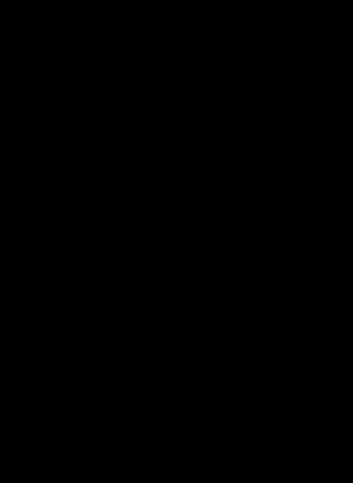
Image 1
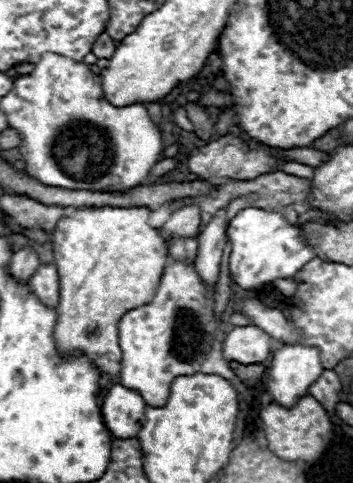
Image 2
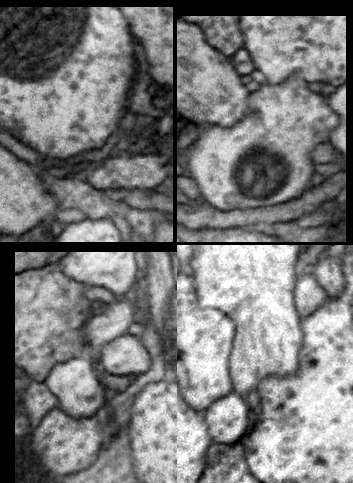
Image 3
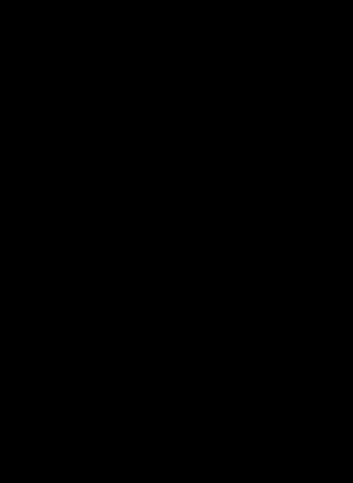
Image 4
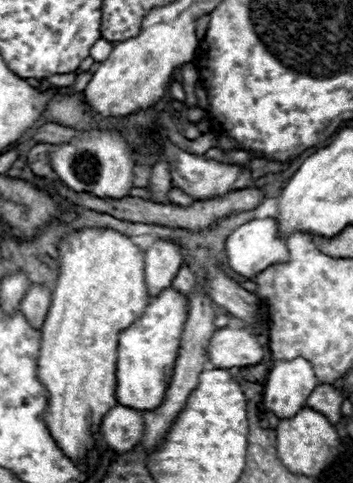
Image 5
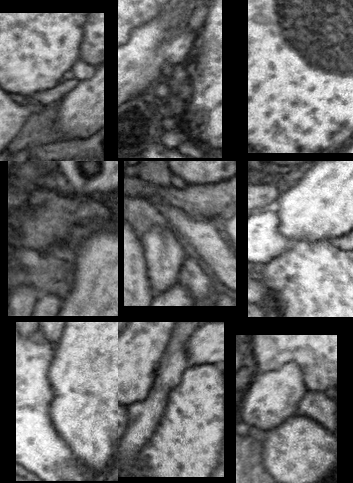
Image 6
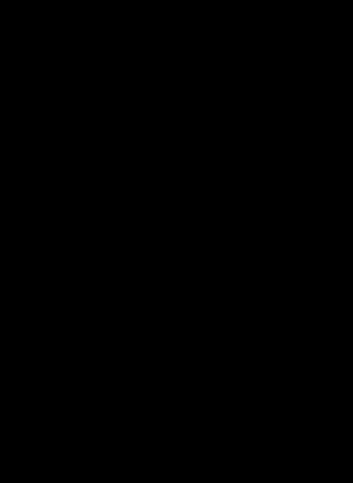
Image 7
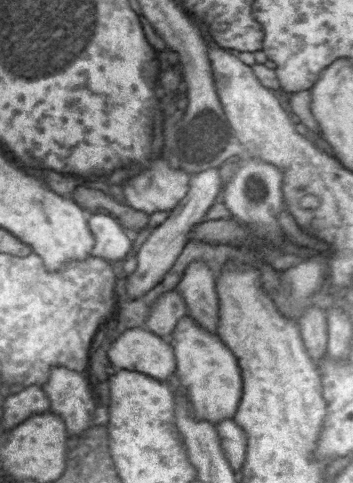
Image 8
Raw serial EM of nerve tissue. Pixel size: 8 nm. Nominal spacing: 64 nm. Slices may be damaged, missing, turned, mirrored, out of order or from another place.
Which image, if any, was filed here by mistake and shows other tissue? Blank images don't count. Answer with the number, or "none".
none

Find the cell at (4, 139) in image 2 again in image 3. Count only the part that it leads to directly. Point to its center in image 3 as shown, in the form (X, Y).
(323, 153)

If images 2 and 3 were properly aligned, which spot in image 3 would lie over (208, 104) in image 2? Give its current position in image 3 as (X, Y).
(140, 111)

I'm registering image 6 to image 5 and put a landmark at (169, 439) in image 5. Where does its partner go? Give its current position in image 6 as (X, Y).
(153, 431)

